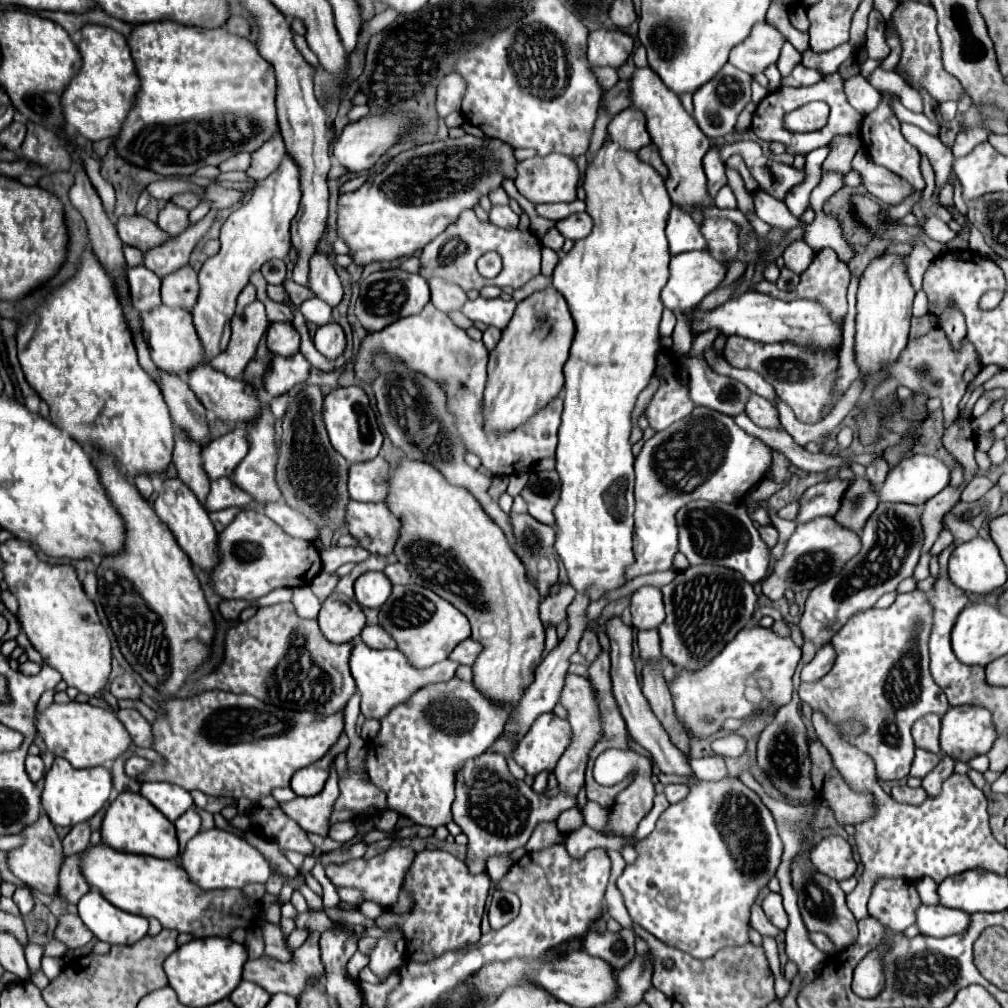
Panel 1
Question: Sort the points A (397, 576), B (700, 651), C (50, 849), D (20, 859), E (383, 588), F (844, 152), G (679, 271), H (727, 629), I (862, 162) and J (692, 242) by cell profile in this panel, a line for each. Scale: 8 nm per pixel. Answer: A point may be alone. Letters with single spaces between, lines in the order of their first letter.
A
B H
C D
E
F
G
I
J

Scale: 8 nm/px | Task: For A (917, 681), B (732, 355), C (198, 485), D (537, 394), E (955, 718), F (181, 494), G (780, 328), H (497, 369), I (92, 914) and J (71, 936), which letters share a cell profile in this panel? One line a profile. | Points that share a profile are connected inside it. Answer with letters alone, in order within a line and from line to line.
A
B
C
D H
E
F
G
I
J

